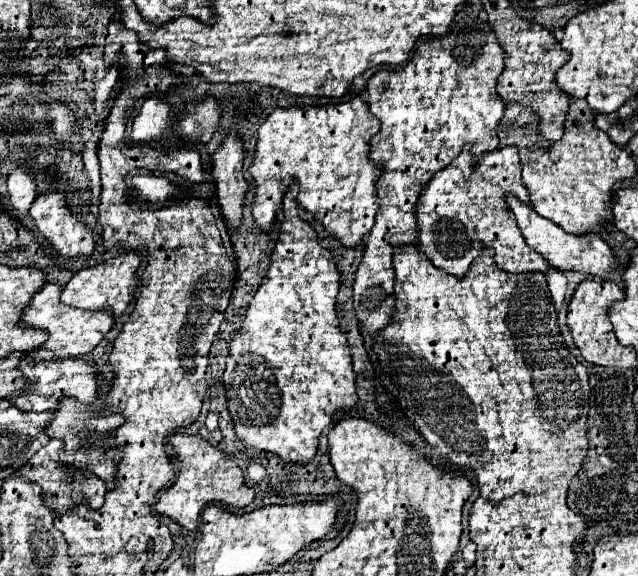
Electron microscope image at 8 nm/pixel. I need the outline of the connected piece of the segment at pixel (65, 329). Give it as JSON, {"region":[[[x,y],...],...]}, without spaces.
{"region":[[[49,282],[39,290],[35,300],[31,300],[31,306],[23,312],[23,324],[43,328],[49,332],[49,340],[35,352],[27,352],[25,358],[29,362],[37,360],[59,360],[59,358],[79,358],[83,354],[89,354],[95,350],[95,346],[105,338],[105,334],[113,326],[113,314],[111,310],[81,310],[73,308],[61,302],[61,286],[57,282]]]}

